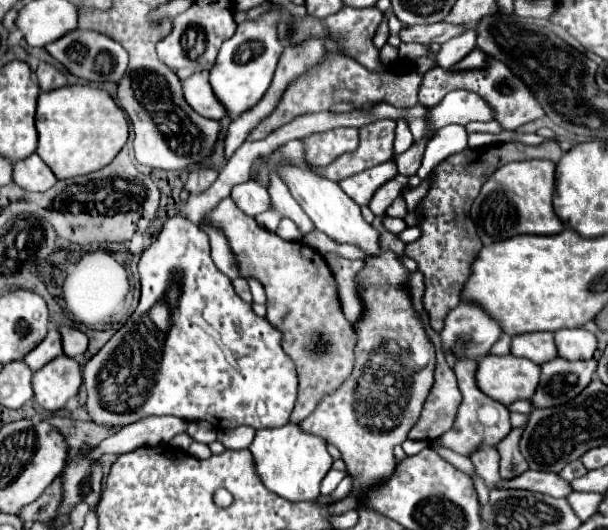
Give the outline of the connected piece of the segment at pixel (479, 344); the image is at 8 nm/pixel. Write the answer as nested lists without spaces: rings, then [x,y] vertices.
[[[459,303],[447,317],[441,331],[441,349],[455,359],[477,361],[489,353],[493,343],[503,335],[479,305]]]

